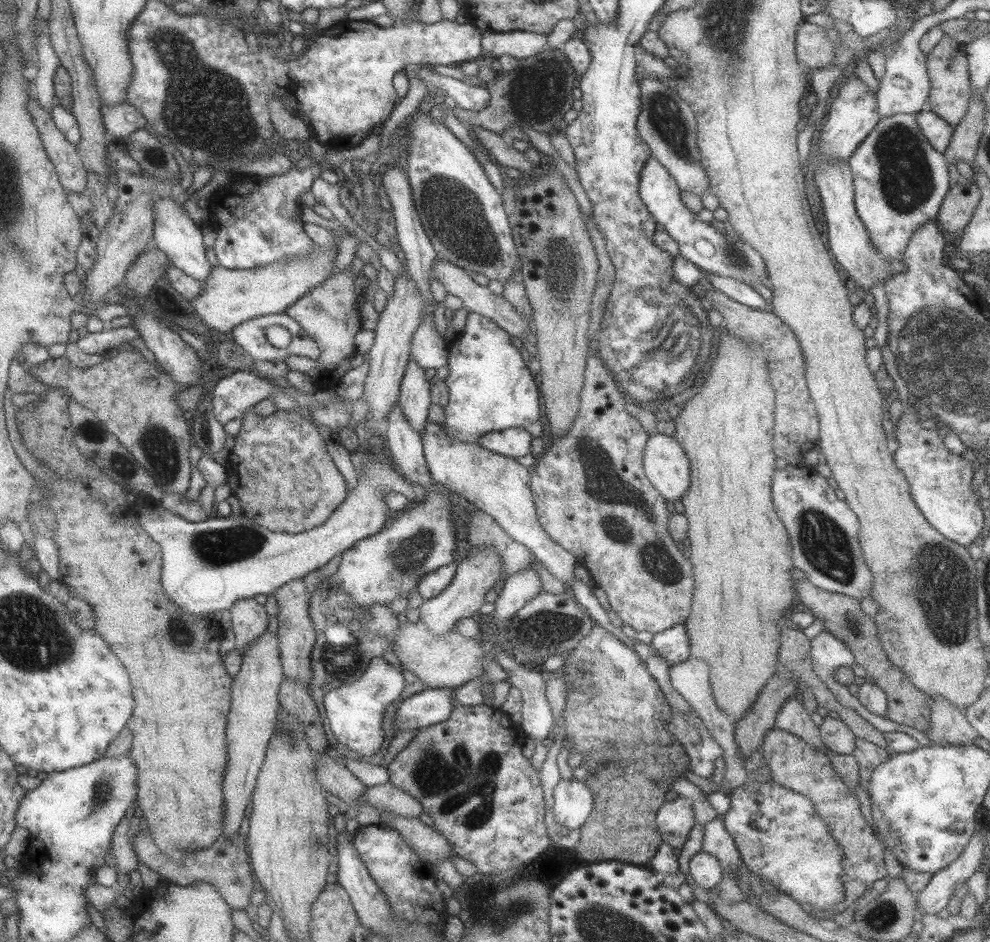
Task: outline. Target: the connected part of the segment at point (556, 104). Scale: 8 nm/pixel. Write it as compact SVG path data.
M548 48L539 54L535 54L535 56L518 59L517 64L511 71L499 73L493 83L487 83L486 89L490 94L490 101L487 107L478 111L463 112L457 105L452 108L447 108L442 102L431 107L428 114L431 116L431 120L442 123L445 120L446 113L451 112L460 122L465 121L471 126L479 126L498 135L500 135L505 128L511 128L511 126L523 126L523 128L531 128L531 130L545 134L553 132L563 133L568 125L563 121L563 114L571 108L571 102L574 100L571 95L571 90L577 87L578 84L579 74L569 65L569 61L567 61L567 57L565 57L563 51L561 51L561 49Z

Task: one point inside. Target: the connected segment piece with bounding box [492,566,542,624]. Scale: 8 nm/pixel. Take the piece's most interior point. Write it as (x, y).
(516, 589)

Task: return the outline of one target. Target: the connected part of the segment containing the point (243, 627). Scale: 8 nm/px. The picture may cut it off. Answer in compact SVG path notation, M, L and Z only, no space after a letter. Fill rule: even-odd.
M253 598L235 600L229 608L234 633L234 650L243 652L253 638L257 638L267 628L267 613L262 604Z

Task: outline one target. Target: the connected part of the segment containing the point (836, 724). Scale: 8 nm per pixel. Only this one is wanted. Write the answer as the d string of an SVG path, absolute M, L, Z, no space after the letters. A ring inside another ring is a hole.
M830 714L823 718L818 726L822 744L836 754L852 755L854 750L853 732L835 715Z

